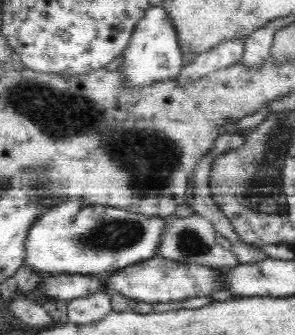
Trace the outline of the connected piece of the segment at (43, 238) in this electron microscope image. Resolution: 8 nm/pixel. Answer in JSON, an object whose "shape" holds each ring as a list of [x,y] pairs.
{"shape":[[[78,199],[63,200],[31,228],[25,264],[33,270],[53,274],[95,273],[108,276],[159,256],[161,246],[169,236],[167,226],[167,217],[149,218],[123,208],[83,204]]]}

